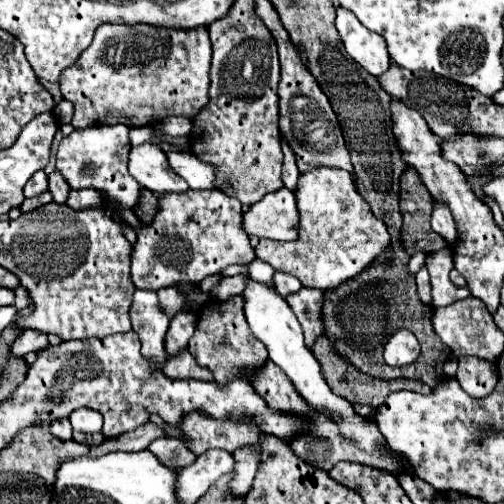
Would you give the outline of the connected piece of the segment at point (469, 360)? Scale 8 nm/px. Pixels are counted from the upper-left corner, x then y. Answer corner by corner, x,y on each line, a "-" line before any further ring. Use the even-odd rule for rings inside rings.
473,356
459,357
457,381
471,397
487,397
497,387
496,366

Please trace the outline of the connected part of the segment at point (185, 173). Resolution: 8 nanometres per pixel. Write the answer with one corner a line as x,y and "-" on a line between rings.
169,151
169,165
175,169
177,175
181,175
191,189
213,189
215,187
215,165
201,163
193,153
177,153

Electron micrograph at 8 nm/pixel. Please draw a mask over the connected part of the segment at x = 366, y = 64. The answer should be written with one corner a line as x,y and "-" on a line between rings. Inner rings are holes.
337,9
337,31
343,39
345,51
371,75
381,75
389,69
389,53
385,39
379,33
369,31
347,9

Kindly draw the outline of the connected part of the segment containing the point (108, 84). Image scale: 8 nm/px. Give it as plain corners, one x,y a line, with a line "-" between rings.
101,25
95,31
93,43
81,53
77,63
67,67
61,77
61,93
75,105
71,125
75,129
89,129
93,125
123,123
127,127
145,127
165,117
187,117
193,119
209,103
209,67
211,67
211,45
209,31
205,27
193,31
175,31
151,25

